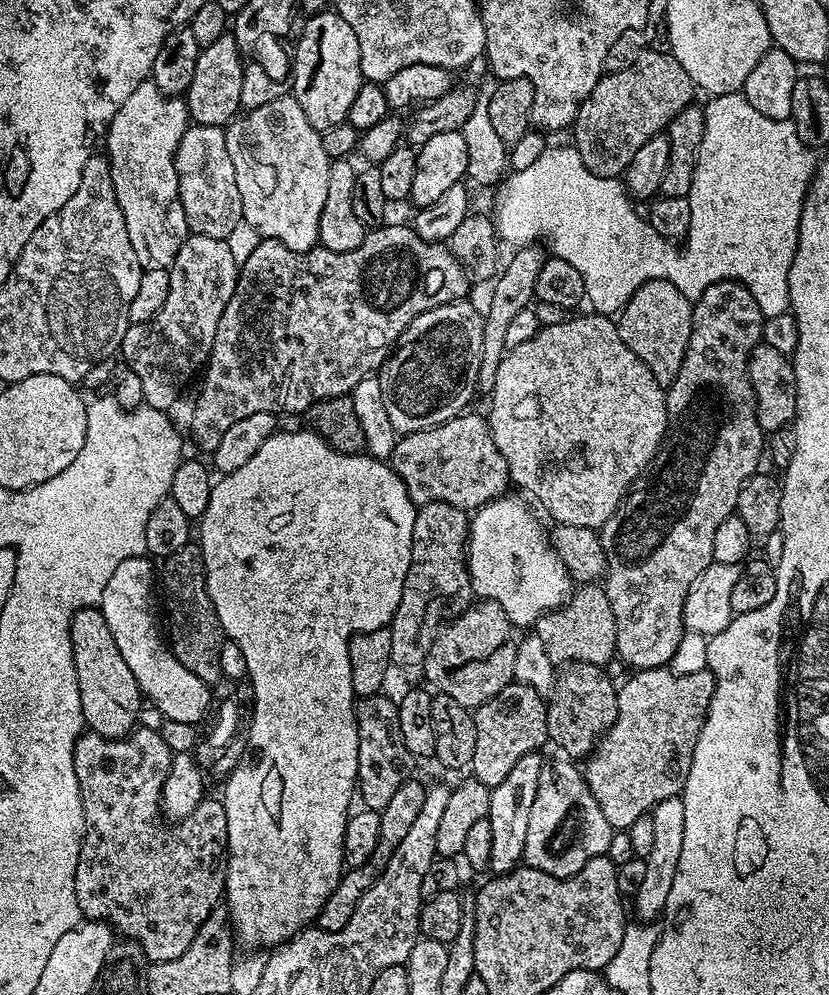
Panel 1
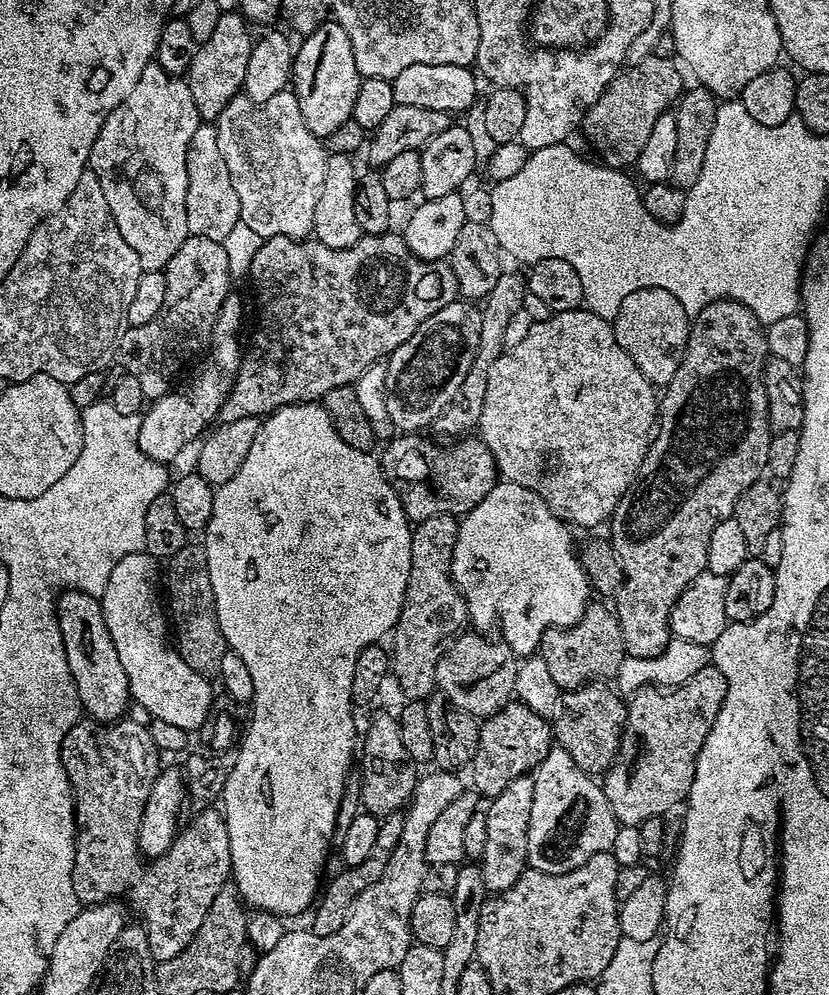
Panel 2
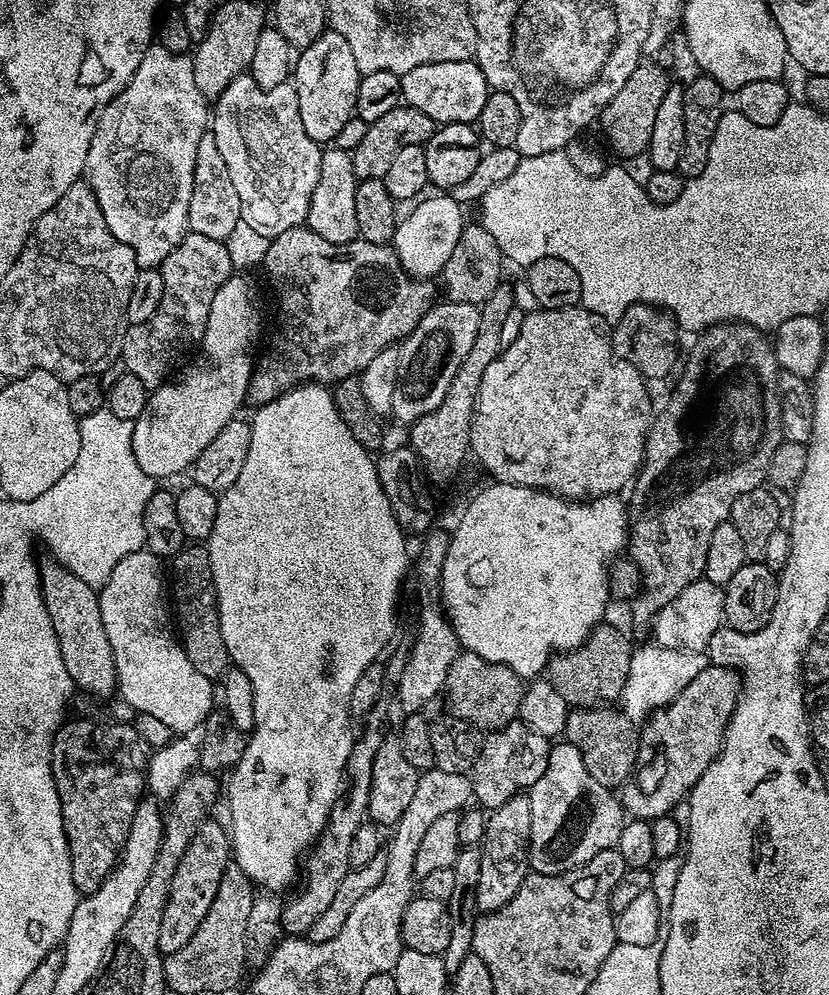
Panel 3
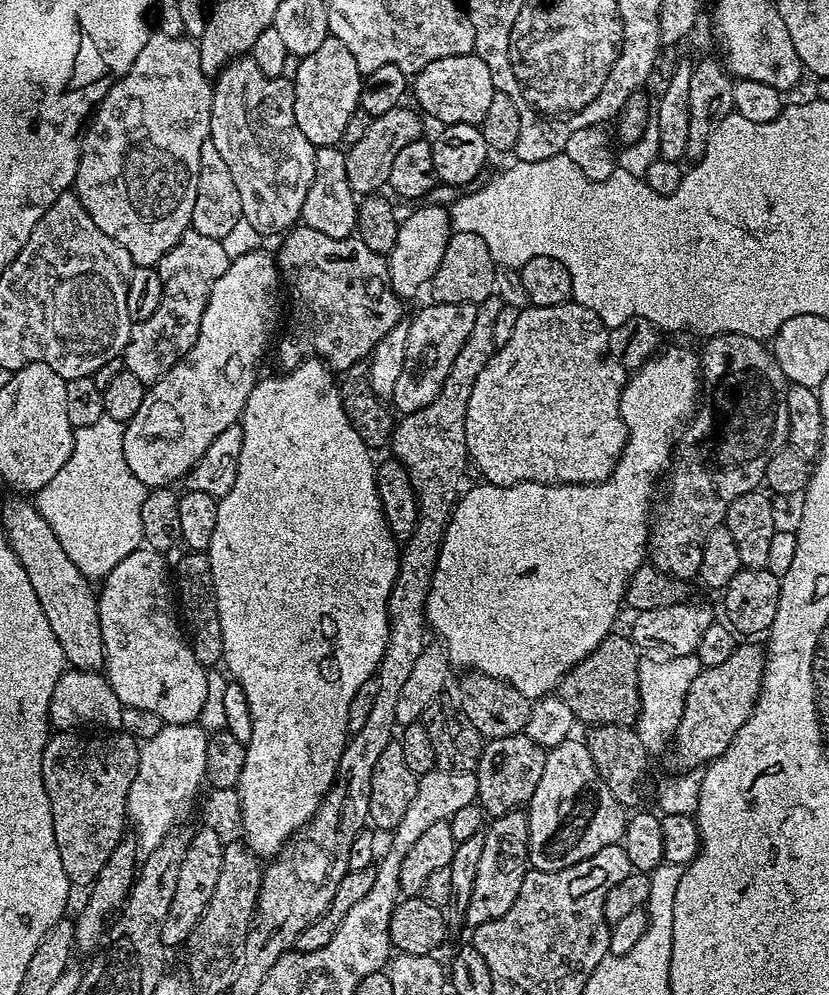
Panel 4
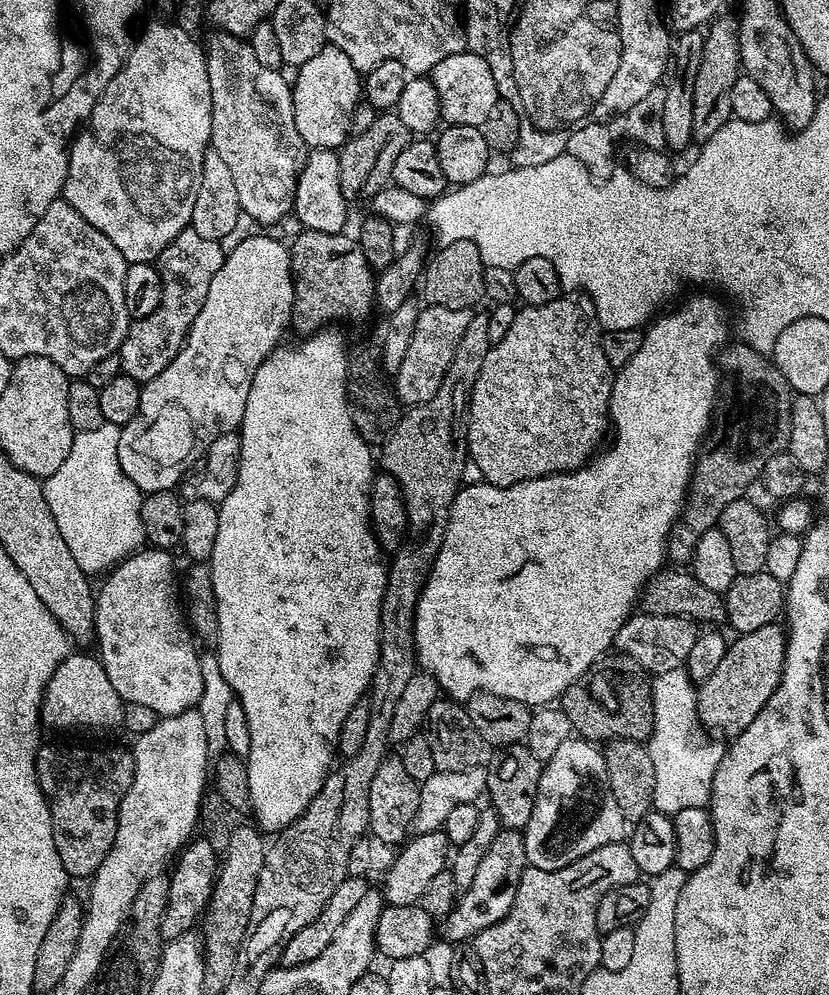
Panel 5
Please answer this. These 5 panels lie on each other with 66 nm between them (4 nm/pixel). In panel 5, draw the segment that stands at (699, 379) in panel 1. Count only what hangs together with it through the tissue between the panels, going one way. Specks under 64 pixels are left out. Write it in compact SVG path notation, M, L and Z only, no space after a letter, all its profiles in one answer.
M732 342L721 351L718 367L727 387L723 389L722 403L717 407L704 443L696 454L684 510L668 538L667 559L671 563L673 560L676 566L691 561L698 538L719 525L722 510L726 510L730 502L741 499L747 493L744 491L761 479L766 462L783 453L790 438L794 393L765 353L743 342Z

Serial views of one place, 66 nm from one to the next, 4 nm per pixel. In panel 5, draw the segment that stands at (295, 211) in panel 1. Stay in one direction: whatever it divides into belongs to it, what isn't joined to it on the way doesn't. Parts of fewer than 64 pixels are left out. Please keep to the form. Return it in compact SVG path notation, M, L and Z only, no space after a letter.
M216 34L212 41L207 41L206 55L212 99L211 151L217 152L230 169L234 190L238 190L241 213L249 215L260 226L276 224L284 215L292 212L298 174L304 166L306 155L306 145L298 134L298 126L294 126L292 84L289 77L287 80L283 76L283 71L262 66L247 39Z

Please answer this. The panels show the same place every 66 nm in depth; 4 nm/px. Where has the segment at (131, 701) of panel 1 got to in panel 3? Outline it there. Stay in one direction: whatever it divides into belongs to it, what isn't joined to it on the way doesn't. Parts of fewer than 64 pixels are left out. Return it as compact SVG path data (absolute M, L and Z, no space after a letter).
M48 558L39 565L40 589L46 606L46 614L50 614L50 622L54 626L54 634L58 638L58 650L62 650L62 662L66 666L66 674L70 674L73 685L77 689L85 688L92 696L108 696L117 691L116 667L114 654L110 650L110 638L106 638L106 626L102 626L102 610L100 598L95 587L88 585L78 575L59 563Z

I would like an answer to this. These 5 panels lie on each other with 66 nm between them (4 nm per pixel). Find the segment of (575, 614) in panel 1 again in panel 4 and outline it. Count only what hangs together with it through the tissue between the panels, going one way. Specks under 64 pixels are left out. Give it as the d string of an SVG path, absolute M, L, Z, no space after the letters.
M609 634L582 662L561 678L558 694L584 726L618 724L628 726L639 717L640 691L634 690L642 663L642 653L627 635Z

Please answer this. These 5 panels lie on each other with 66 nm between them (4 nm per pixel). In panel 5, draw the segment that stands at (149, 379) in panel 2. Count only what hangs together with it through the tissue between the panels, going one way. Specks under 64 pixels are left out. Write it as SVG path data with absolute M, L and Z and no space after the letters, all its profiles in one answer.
M191 226L184 228L182 234L178 234L178 238L174 238L174 242L170 242L170 246L166 246L166 250L162 250L158 261L162 278L162 302L158 306L158 310L154 310L154 314L141 320L132 320L129 323L128 332L124 335L119 350L123 375L134 378L143 386L147 380L158 378L158 374L162 374L162 370L166 370L166 366L170 366L170 362L174 362L178 350L182 350L182 346L190 334L190 326L194 326L194 318L198 318L198 310L202 310L202 302L206 302L206 293L210 290L210 282L214 278L214 274L218 274L218 266L222 266L225 255L225 252L220 249L219 240L202 238L202 234L198 234Z

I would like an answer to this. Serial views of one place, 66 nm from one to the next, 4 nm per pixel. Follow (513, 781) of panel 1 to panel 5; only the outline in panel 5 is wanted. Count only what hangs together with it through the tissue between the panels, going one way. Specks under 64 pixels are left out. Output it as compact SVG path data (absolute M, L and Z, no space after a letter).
M515 828L501 830L494 842L490 842L490 850L486 850L486 855L478 866L478 874L474 874L474 882L470 882L465 892L459 893L453 912L443 917L442 936L444 932L452 946L460 946L465 942L475 941L476 936L486 930L486 926L502 922L502 918L506 918L506 914L510 914L514 906L518 882L522 882L522 874L529 867L523 831Z

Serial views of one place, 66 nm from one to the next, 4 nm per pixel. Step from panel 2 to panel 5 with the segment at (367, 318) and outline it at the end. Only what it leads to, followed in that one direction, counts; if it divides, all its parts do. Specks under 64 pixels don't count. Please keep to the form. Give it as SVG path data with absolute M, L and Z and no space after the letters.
M300 230L290 240L292 258L292 279L294 280L294 306L292 307L291 327L297 328L300 334L319 332L335 325L335 320L364 320L374 309L376 298L376 280L374 269L366 262L366 254L362 254L359 239L348 237L348 234L322 234L318 230Z

